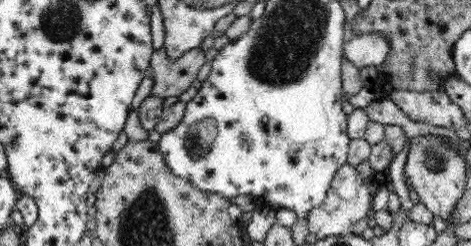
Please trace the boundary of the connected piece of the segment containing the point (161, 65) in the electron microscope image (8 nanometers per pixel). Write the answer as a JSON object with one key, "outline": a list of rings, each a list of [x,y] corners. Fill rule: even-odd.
{"outline":[[[160,48],[158,52],[154,52],[150,60],[150,76],[154,76],[154,82],[156,82],[150,96],[180,98],[198,78],[198,72],[206,62],[208,62],[206,54],[200,48],[186,52],[178,60],[170,60],[166,56],[166,50]]]}

